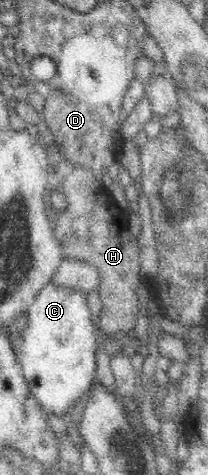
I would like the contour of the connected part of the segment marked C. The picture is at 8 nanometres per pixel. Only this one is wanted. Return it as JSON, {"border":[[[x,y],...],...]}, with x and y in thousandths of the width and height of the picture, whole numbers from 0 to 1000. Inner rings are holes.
{"border":[[[231,594],[188,613],[159,642],[120,655],[135,676],[111,693],[101,731],[87,741],[87,762],[106,777],[111,800],[178,846],[188,863],[226,878],[274,878],[308,884],[332,865],[370,853],[442,815],[462,794],[466,743],[462,672],[438,663],[452,648],[418,642],[413,617],[370,608],[274,608]]]}

